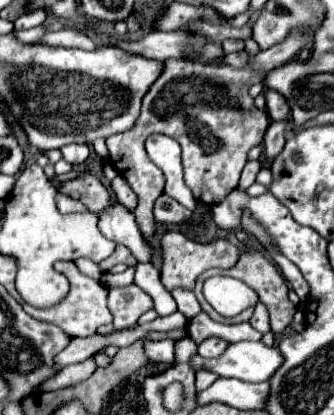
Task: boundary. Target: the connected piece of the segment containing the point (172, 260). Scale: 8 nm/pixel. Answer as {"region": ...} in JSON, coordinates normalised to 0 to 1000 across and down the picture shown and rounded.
{"region":[[[509,557],[485,571],[485,687],[515,701],[527,692],[551,692],[551,696],[581,696],[581,677],[587,667],[635,643],[659,643],[659,648],[689,648],[707,639],[719,619],[719,605],[701,586],[689,586],[683,576],[647,576],[635,586],[593,586],[563,576],[557,566],[533,561],[533,557]]]}

